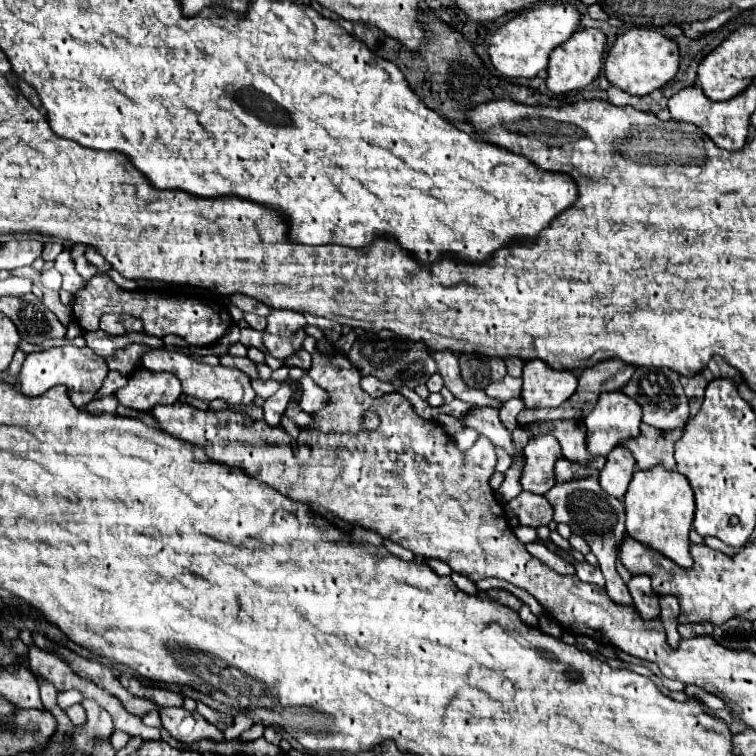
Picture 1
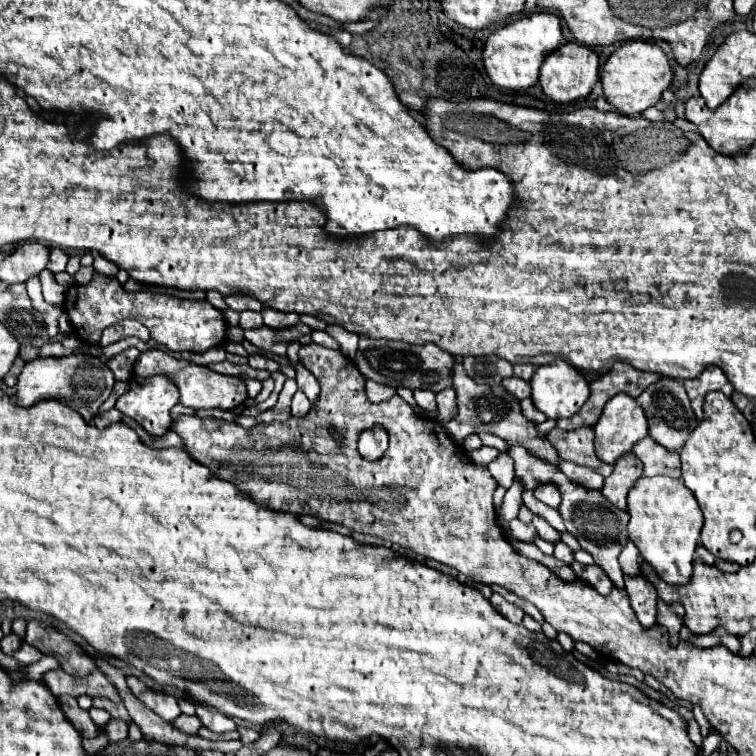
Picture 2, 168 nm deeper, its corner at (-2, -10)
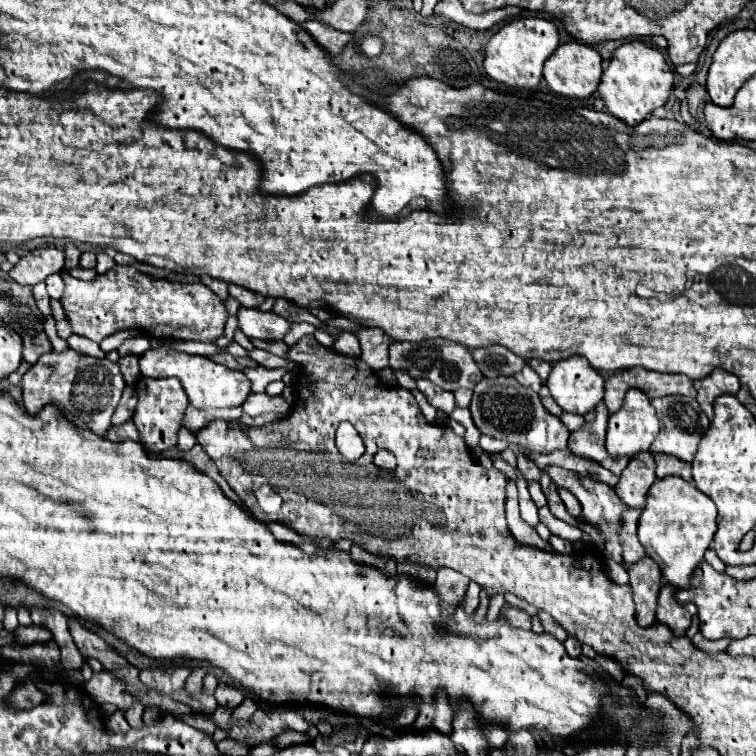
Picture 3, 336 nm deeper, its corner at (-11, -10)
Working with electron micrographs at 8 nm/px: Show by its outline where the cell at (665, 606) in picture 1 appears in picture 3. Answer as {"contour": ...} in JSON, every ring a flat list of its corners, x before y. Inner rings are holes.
{"contour":[[664,585,660,589,660,597,658,597,658,621,672,627,674,635,684,635,690,623,690,613,686,611,684,605,680,605,674,599,674,587,672,585]]}

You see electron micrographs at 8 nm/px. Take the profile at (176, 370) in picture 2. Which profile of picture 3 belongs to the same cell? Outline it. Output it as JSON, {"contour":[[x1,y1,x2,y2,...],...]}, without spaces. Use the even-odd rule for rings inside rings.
{"contour":[[150,349,140,355,140,371,144,377,178,377,190,399,190,405,196,409,240,407,250,393,250,379,242,371,218,365,208,357,186,355,172,349]]}

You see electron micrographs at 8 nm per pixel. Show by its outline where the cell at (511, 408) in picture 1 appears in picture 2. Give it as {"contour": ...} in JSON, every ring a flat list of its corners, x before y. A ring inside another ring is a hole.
{"contour":[[527,397,527,399,523,399,521,401,521,407,523,407,523,415,529,419,529,421,535,421,535,423,543,423,547,417,539,411,539,409,535,409,533,407,533,403,531,403,531,397]]}

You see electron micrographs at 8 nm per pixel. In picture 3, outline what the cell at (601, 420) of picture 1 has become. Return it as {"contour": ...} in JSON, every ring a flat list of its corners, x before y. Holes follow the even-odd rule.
{"contour":[[628,389,622,407,610,415,608,421,608,435,606,435,606,449,612,457,634,457,640,451,648,451,650,445,660,431,660,421,650,399,640,389]]}

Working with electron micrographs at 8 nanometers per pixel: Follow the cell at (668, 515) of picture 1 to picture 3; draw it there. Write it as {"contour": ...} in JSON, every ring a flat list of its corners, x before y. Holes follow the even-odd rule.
{"contour":[[676,475,654,481,646,495,646,507,640,515,638,537,646,553,658,561,662,575,670,585,678,589,690,587,694,567,704,559,704,551,716,533,716,517,716,505,694,483]]}

